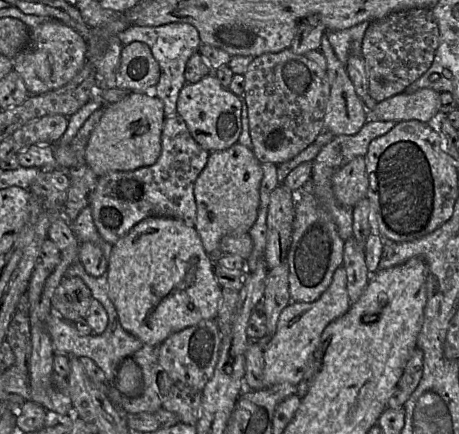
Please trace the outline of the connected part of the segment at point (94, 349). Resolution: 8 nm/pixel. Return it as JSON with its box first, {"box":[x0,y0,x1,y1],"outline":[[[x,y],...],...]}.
{"box":[47,261,144,385],"outline":[[[76,261],[68,267],[64,274],[64,277],[74,276],[84,281],[91,291],[92,297],[98,300],[105,308],[108,316],[107,327],[105,331],[99,335],[91,334],[88,336],[81,336],[75,328],[75,322],[62,319],[52,308],[47,320],[47,330],[52,340],[54,354],[76,358],[88,357],[92,359],[97,366],[102,369],[110,385],[114,382],[121,361],[127,357],[132,357],[144,344],[138,338],[125,331],[121,326],[117,311],[108,296],[107,274],[103,274],[100,277],[93,277],[85,271],[81,262]]]}

